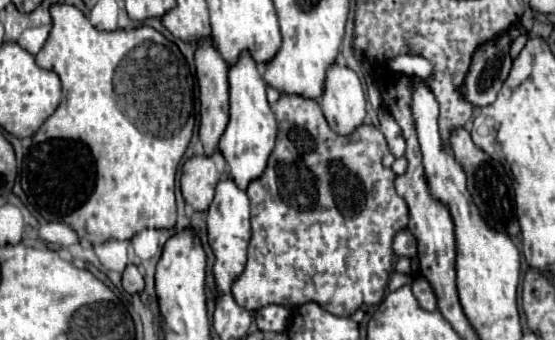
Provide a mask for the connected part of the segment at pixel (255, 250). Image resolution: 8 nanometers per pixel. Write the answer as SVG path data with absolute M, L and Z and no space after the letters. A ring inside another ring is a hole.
M281 93L279 101L273 105L273 113L275 113L277 125L279 125L279 129L277 129L277 143L275 143L275 149L269 155L269 161L267 161L267 167L265 167L263 175L253 179L249 183L249 187L247 187L247 195L251 199L253 237L251 237L249 249L247 249L247 265L245 265L243 273L233 281L231 295L237 301L237 305L241 305L241 307L245 307L249 311L257 311L259 307L265 307L265 305L271 305L271 303L283 305L287 309L293 309L293 307L299 307L301 303L315 301L325 311L329 311L329 313L333 313L337 317L351 317L363 303L365 305L377 305L383 299L389 275L393 271L393 261L395 261L393 259L395 255L393 255L393 249L391 249L391 241L393 241L393 235L397 231L405 229L407 221L409 221L407 203L395 191L395 173L391 169L383 167L383 163L381 163L383 155L387 153L385 137L381 135L381 131L375 125L367 125L367 123L359 125L351 135L337 135L327 125L319 103L315 99L307 99L307 97L301 97L301 95Z

